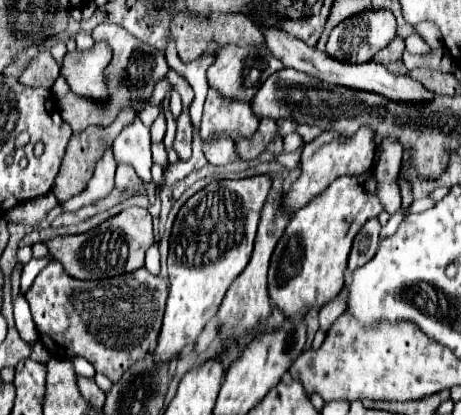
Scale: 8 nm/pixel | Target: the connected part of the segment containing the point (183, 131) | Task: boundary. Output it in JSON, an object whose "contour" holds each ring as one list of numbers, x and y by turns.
{"contour":[[183,108,182,114,177,119,177,131,173,143,173,148,182,161,187,161,192,153,193,129,188,113,189,109]]}

